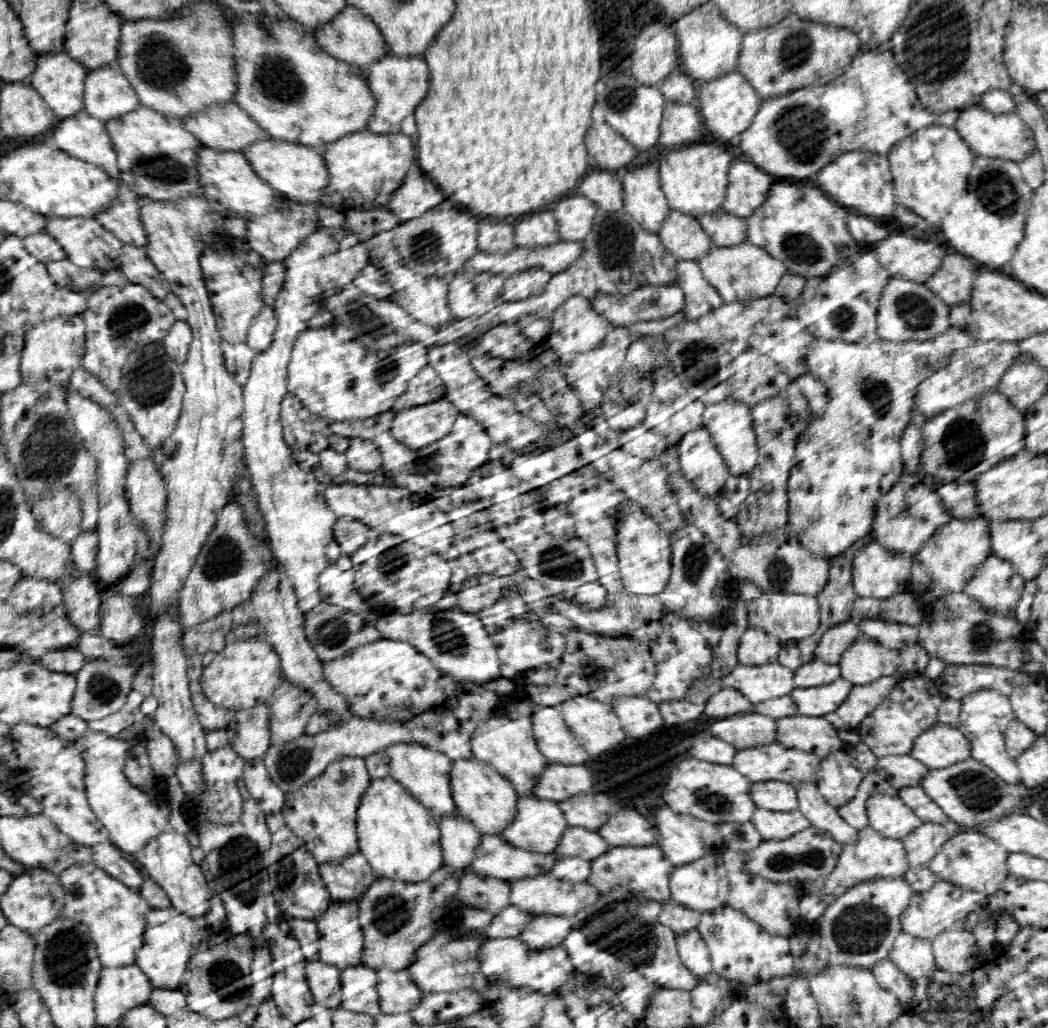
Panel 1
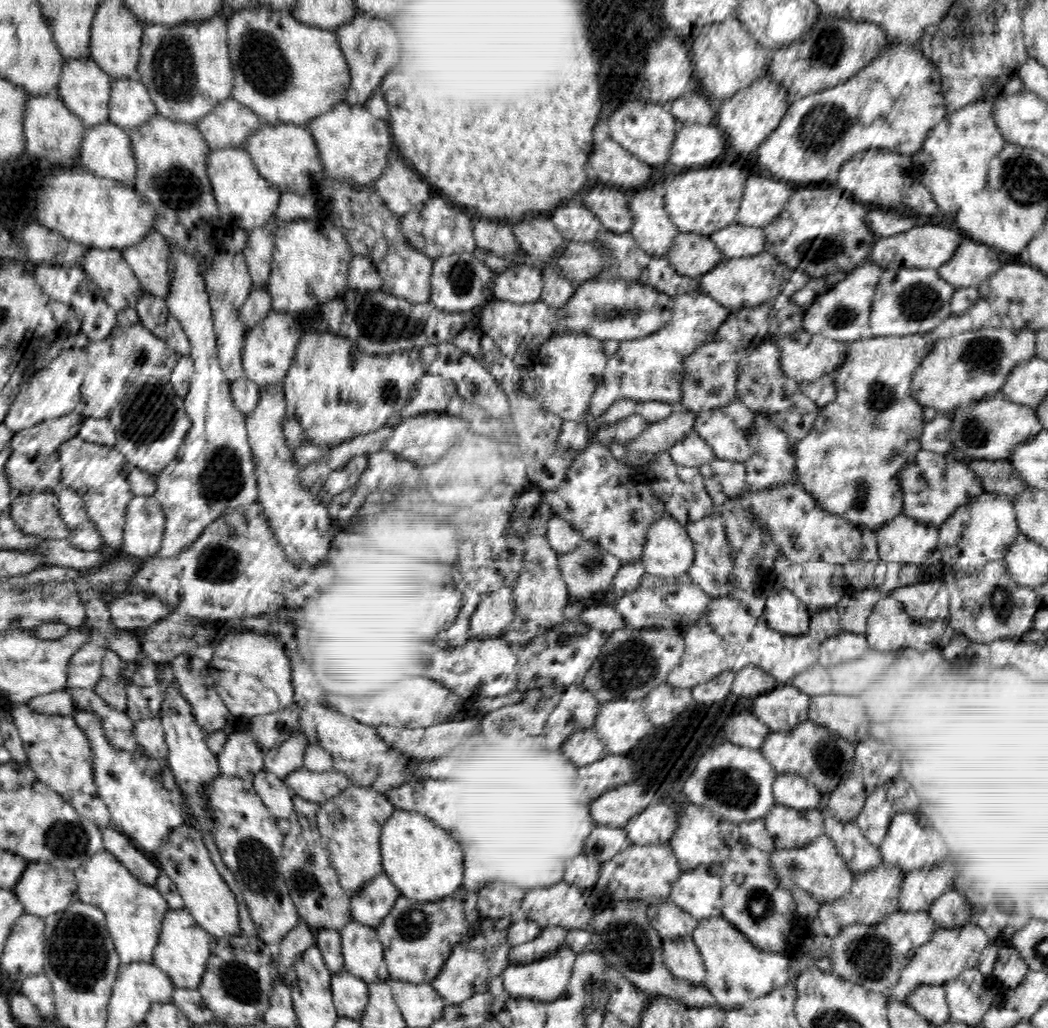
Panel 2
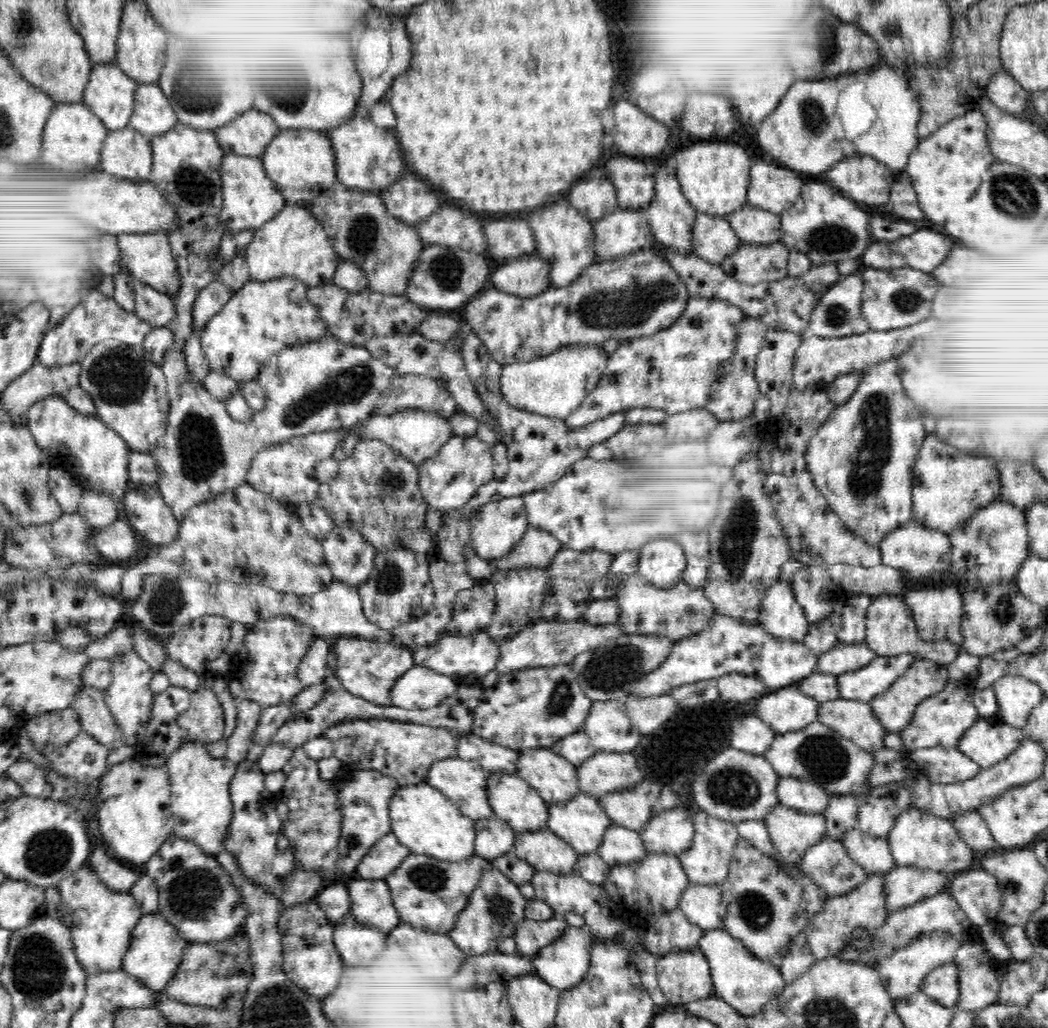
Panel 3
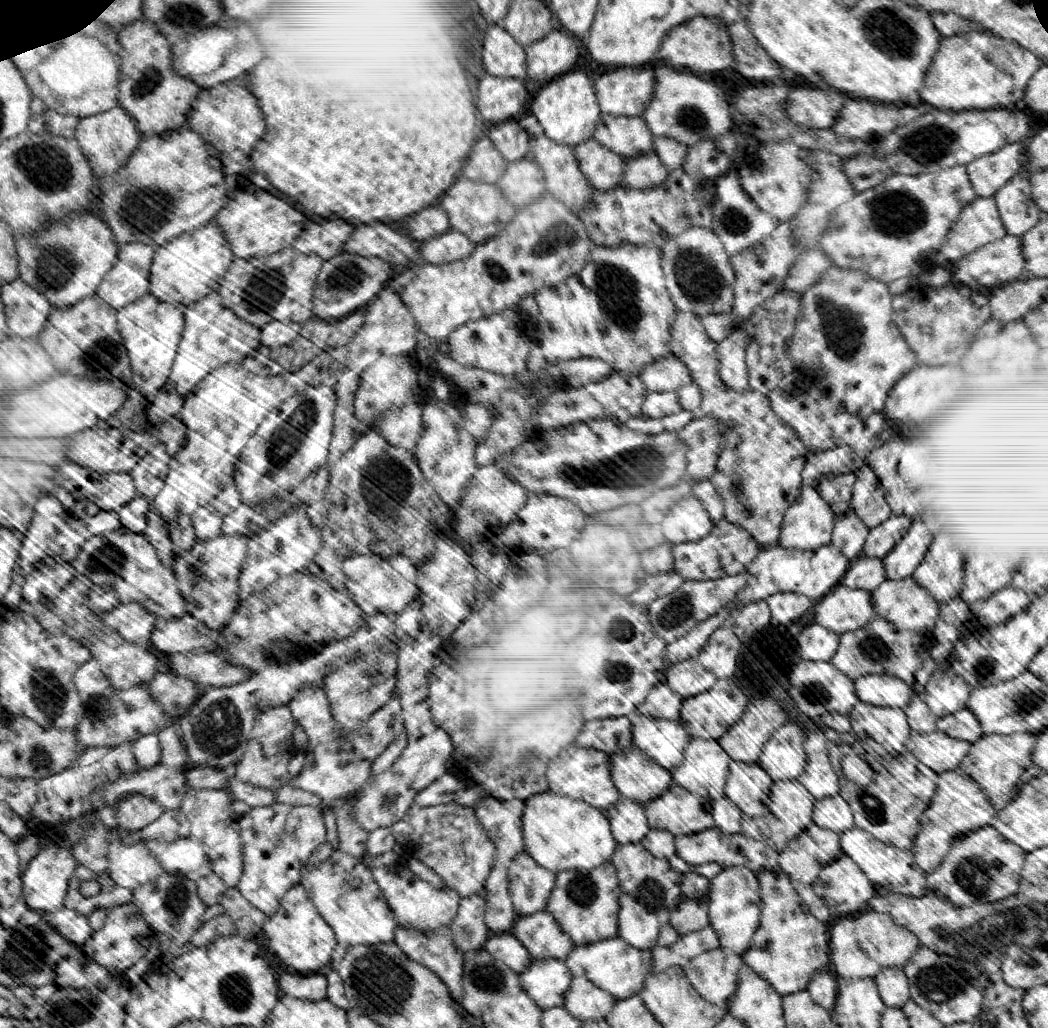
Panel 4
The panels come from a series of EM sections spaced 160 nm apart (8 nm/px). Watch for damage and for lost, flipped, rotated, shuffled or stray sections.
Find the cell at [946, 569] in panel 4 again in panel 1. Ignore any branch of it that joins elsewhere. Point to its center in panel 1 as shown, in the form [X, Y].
[864, 700]

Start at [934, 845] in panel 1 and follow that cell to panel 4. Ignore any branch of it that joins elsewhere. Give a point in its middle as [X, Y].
[996, 761]

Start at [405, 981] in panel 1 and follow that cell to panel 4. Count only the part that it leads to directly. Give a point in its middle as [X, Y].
[612, 964]

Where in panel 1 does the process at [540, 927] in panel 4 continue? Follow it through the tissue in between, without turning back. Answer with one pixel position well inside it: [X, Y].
[341, 938]

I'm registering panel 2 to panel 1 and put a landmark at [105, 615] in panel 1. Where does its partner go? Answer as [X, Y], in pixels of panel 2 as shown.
[97, 598]

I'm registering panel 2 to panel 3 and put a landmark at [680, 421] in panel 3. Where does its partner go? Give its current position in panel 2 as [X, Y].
[677, 415]

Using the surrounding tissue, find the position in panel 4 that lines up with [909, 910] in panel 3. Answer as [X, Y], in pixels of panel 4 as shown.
[1014, 767]

